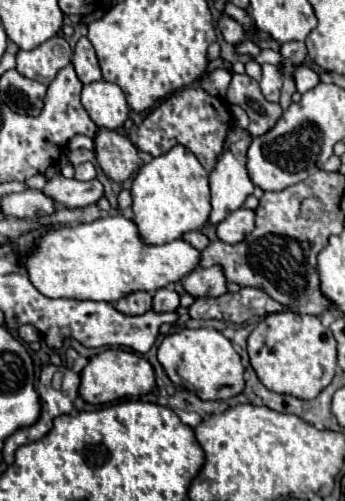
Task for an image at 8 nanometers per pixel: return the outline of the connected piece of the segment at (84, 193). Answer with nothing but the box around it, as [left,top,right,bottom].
[42,174,104,208]

